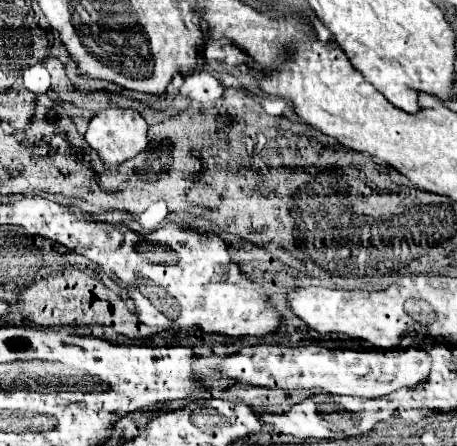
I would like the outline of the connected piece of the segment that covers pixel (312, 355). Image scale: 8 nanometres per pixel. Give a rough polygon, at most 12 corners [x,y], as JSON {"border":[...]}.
{"border":[[242,346],[220,358],[272,390],[382,398],[428,382],[408,350]]}

